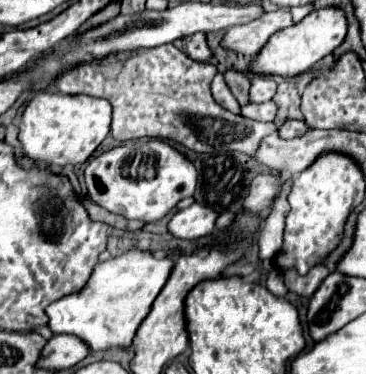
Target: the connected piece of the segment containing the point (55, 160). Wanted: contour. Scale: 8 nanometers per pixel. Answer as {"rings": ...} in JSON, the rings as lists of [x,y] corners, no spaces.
{"rings":[[[40,91],[32,97],[32,101],[28,101],[20,119],[18,139],[22,143],[22,153],[34,163],[44,161],[60,167],[84,163],[108,135],[110,117],[112,109],[106,99],[86,95],[68,97],[66,93]]]}

